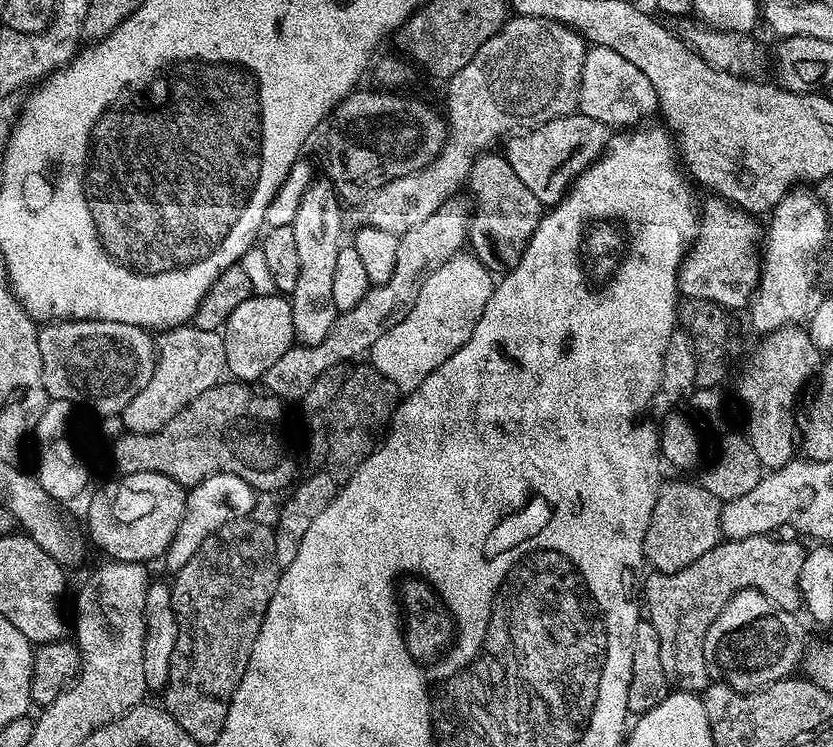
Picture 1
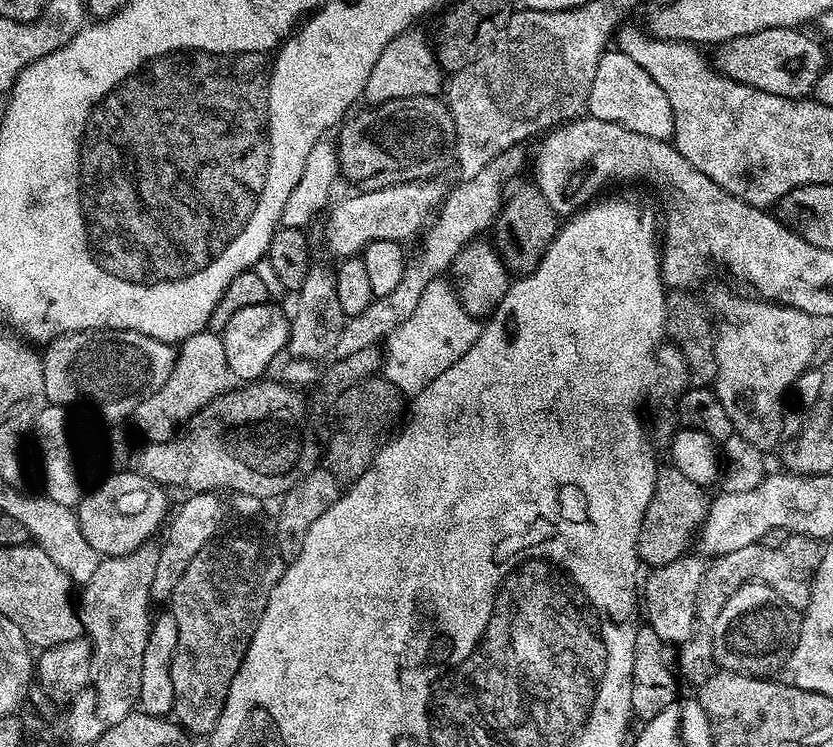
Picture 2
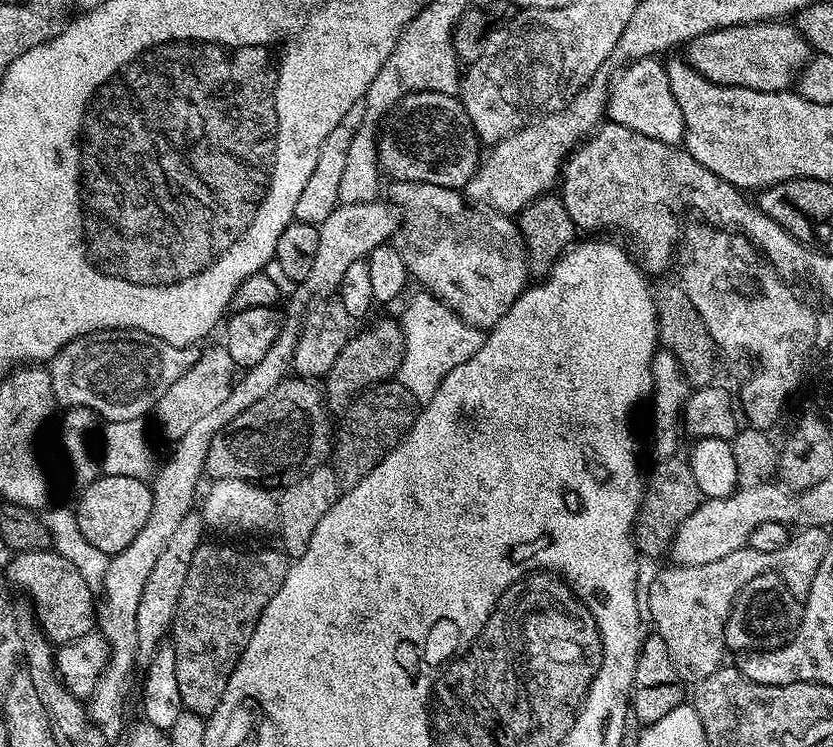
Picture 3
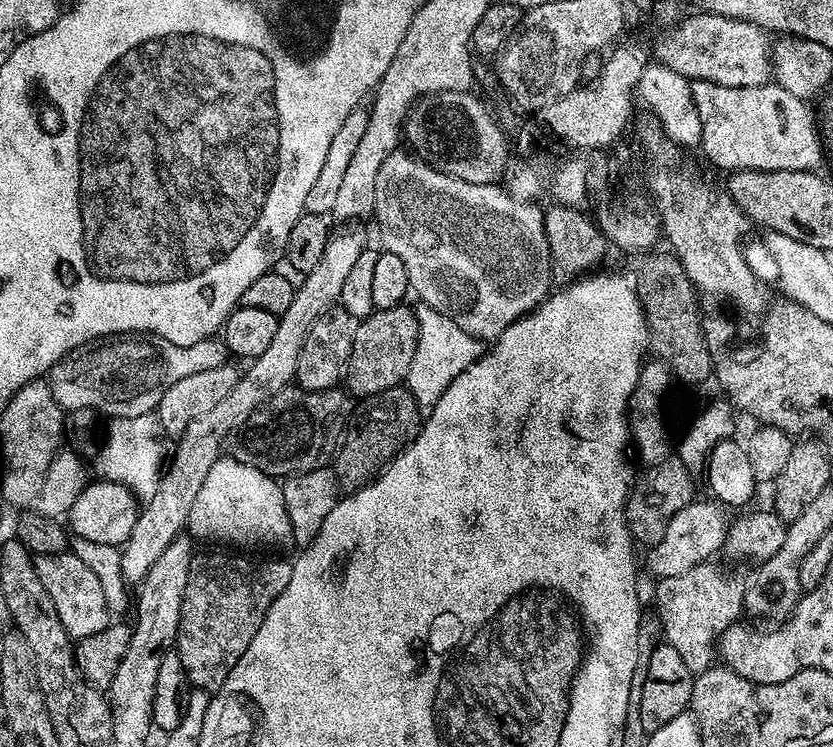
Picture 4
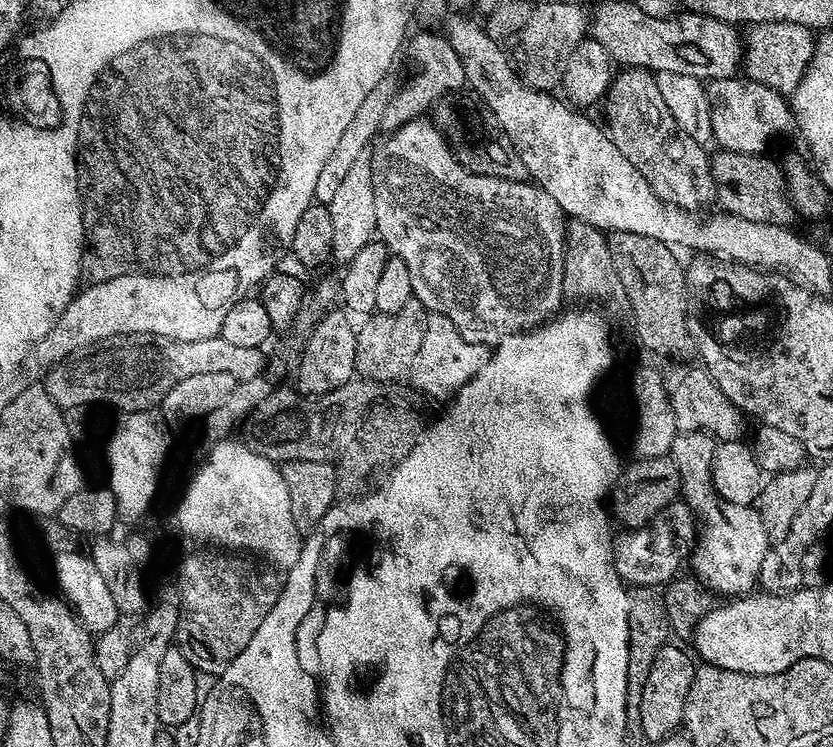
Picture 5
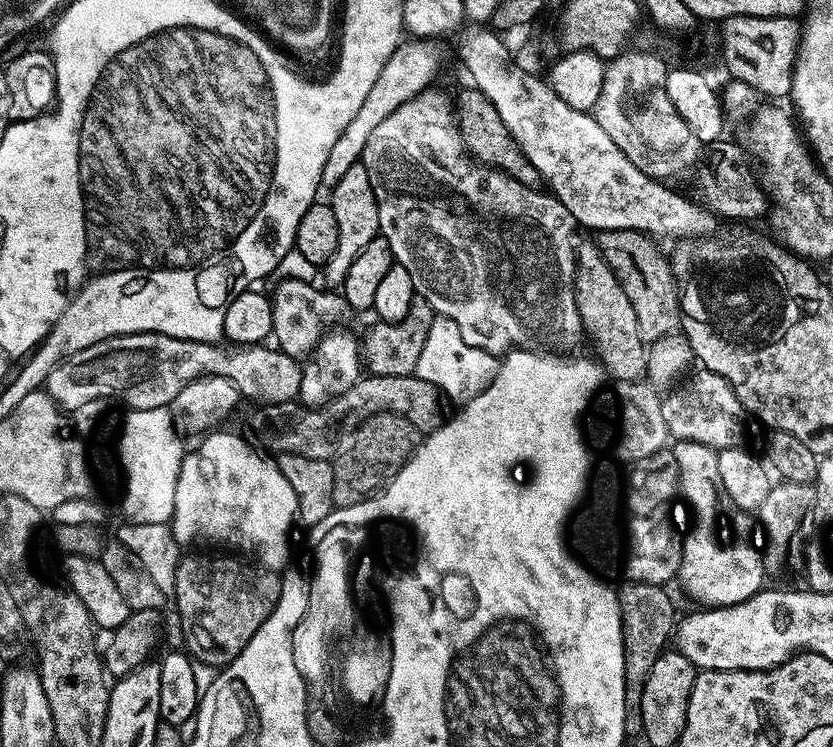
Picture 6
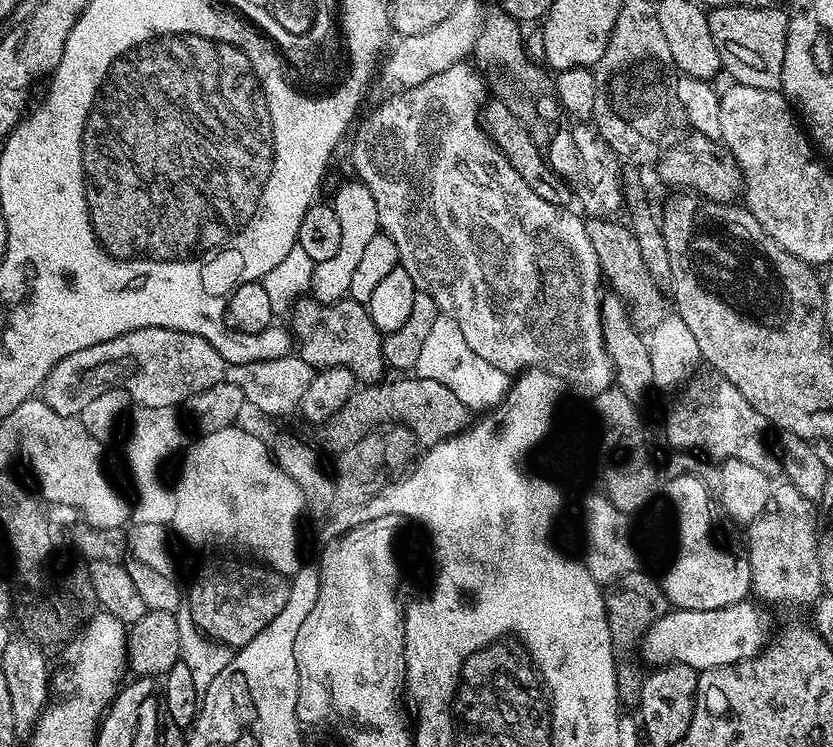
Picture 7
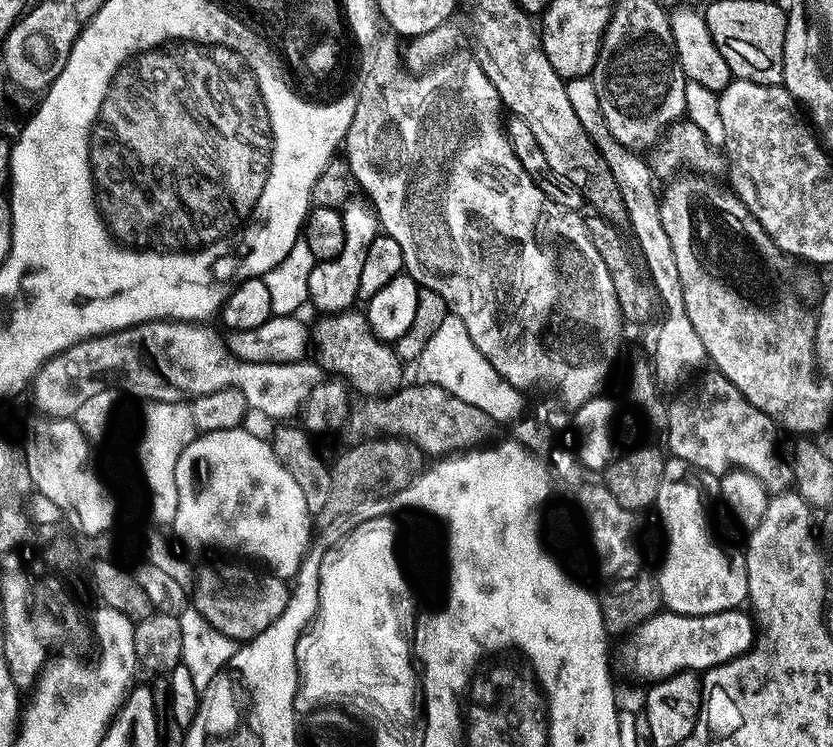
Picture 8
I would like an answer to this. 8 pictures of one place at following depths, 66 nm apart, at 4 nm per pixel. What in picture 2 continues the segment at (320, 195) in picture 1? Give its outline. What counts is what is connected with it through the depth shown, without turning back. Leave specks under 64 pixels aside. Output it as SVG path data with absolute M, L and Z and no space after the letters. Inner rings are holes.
M309 263L306 282L295 293L296 309L291 309L288 325L287 351L298 360L319 361L320 356L331 353L344 329L345 315L338 303L336 273L333 265Z

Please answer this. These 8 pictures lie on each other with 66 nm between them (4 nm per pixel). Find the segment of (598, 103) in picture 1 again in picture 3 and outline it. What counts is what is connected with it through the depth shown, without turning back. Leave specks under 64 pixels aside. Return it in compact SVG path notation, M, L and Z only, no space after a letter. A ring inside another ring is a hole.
M655 57L631 62L609 85L607 117L616 124L645 134L655 141L679 145L684 139L685 122L677 99L670 90L667 67Z

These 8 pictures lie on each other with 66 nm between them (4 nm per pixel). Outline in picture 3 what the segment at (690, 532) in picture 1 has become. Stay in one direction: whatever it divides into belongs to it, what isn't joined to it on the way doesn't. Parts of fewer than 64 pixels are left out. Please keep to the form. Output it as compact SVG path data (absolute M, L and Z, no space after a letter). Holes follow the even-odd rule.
M677 454L665 460L653 463L652 473L649 471L644 485L644 499L640 502L640 509L636 515L634 525L634 539L636 551L641 557L660 556L672 547L672 539L682 526L682 522L701 502L698 482L694 482L694 474L690 474L690 466L683 455Z

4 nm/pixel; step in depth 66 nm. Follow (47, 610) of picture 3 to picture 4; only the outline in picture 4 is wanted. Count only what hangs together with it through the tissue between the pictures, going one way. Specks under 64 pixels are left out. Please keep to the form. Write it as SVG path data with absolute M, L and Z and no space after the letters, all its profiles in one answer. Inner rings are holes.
M70 550L54 553L52 556L40 556L35 561L34 569L62 626L73 641L79 642L90 634L98 634L108 628L110 613L104 591L98 578L94 578L91 570L87 569L86 562L82 562L82 558L78 558Z

